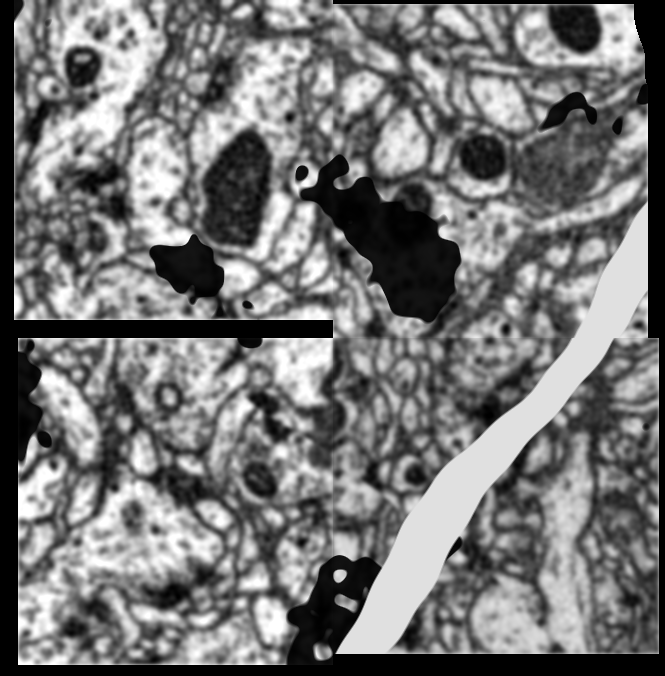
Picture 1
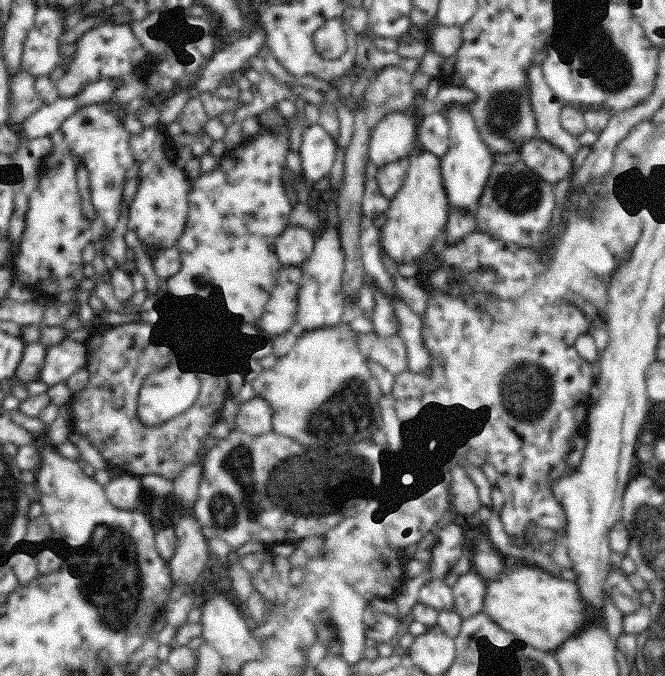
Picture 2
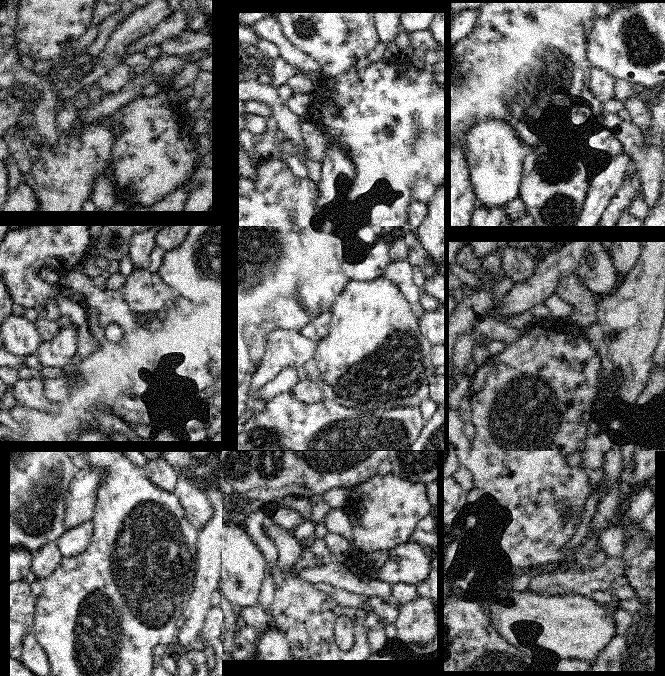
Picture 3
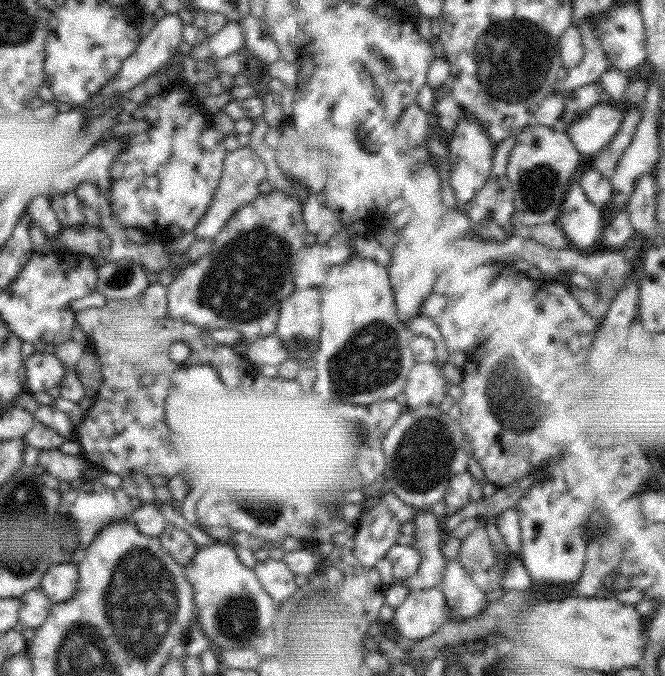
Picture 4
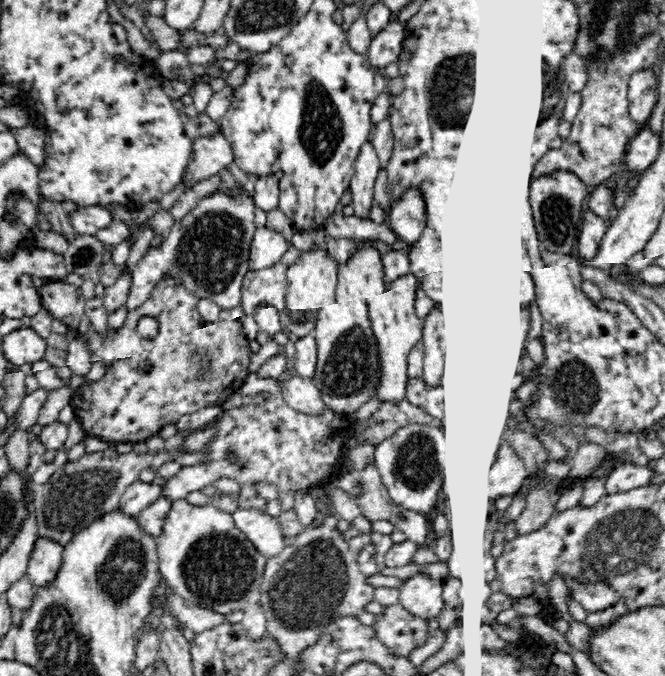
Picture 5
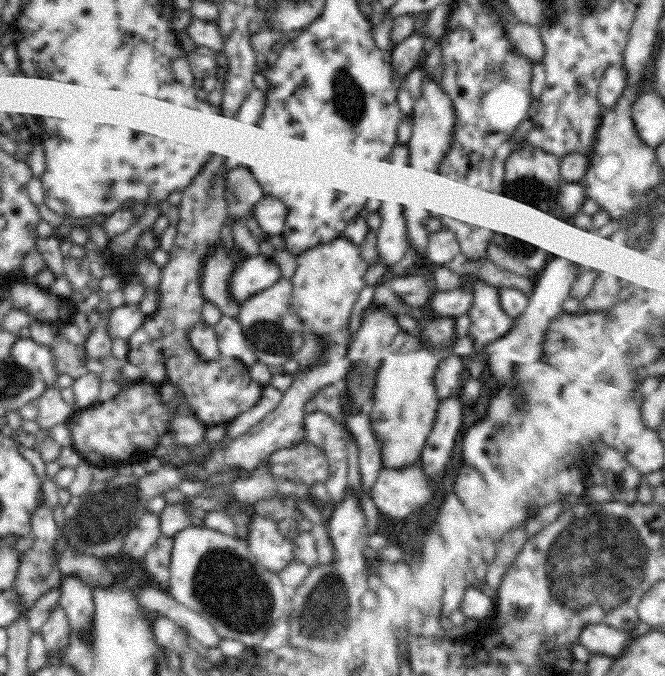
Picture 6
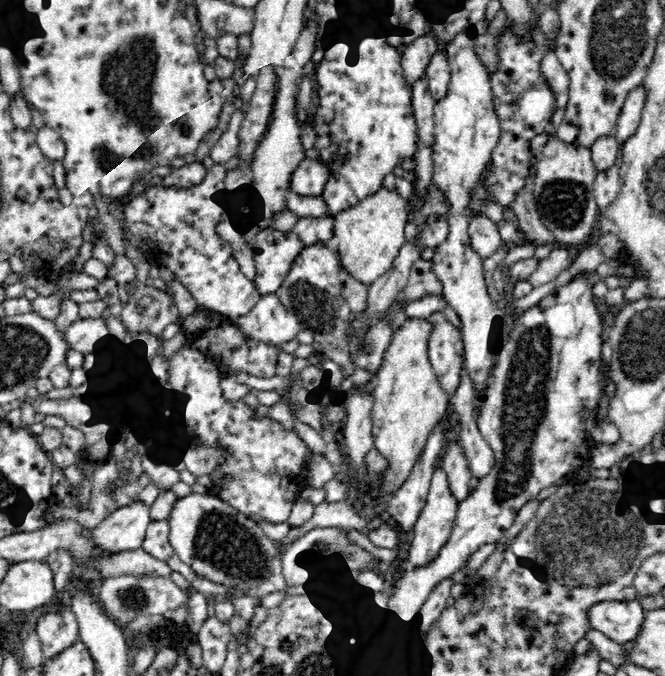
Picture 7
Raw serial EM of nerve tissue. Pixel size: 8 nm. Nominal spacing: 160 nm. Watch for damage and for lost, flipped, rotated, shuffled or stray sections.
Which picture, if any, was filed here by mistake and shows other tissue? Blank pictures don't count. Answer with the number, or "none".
none

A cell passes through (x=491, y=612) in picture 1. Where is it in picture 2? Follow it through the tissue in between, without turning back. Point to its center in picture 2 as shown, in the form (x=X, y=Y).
(x=537, y=609)

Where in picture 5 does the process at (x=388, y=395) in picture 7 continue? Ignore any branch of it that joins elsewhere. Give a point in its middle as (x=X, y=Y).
(x=361, y=286)

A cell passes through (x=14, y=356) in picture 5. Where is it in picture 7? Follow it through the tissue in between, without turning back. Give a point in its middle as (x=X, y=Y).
(x=85, y=336)

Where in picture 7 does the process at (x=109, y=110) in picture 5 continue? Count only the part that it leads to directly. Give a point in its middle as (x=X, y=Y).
(x=110, y=57)

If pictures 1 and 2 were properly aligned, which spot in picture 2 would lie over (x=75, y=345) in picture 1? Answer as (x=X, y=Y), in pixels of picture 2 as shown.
(x=56, y=387)

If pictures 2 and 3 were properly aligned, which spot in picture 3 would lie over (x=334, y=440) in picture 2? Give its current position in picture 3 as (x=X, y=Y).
(x=377, y=410)

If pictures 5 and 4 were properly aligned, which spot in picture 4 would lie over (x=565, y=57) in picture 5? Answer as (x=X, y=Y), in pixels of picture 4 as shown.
(x=550, y=24)

